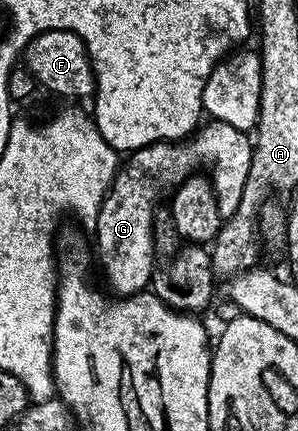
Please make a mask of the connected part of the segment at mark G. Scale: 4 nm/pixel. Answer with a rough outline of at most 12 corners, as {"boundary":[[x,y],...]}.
{"boundary":[[208,120],[134,150],[93,232],[116,294],[148,288],[162,189],[204,165],[237,211],[252,138]]}

